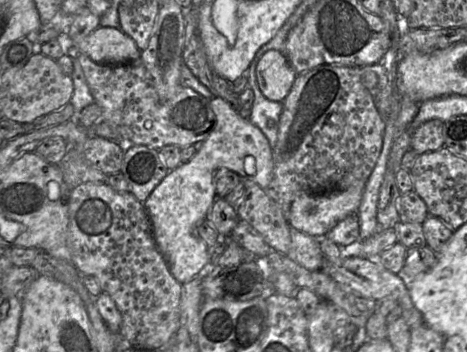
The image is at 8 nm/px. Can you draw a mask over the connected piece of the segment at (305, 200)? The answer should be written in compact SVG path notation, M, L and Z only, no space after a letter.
M349 187L300 195L292 202L287 221L308 235L324 236L339 221L358 212L363 191L363 188Z

